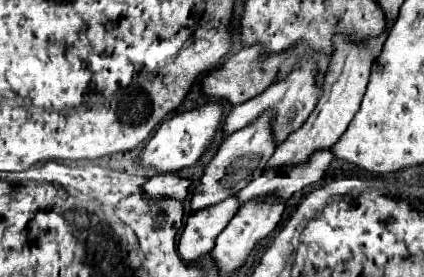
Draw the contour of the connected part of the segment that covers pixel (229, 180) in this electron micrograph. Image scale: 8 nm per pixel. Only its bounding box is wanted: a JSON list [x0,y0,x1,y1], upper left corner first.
[191,112,275,214]

